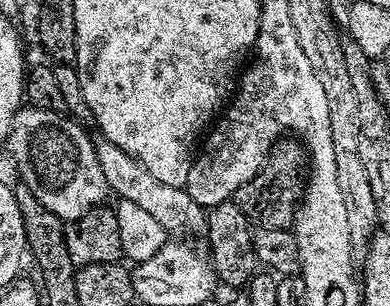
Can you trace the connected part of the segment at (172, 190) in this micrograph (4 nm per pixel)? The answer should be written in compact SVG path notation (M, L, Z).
M101 136L95 137L94 147L96 156L100 160L100 168L104 168L104 180L107 187L113 193L115 190L119 194L117 196L119 199L132 204L140 204L140 208L152 212L152 216L156 216L156 220L160 220L160 224L166 229L167 235L190 236L186 234L198 234L206 230L207 211L200 204L196 204L192 196L188 196L185 188L172 184L160 184L160 180L156 180L156 176L152 176L152 172L148 172L144 164L128 156L128 152L112 144L112 140Z

